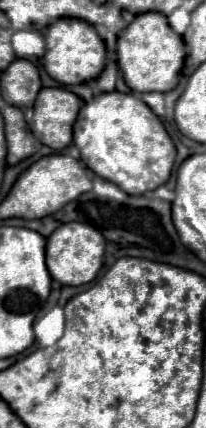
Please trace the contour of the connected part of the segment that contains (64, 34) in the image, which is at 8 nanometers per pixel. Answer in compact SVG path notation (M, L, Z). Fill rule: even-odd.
M59 19L45 33L43 65L49 77L61 85L79 85L99 77L105 67L105 43L97 35L95 27L81 19Z

